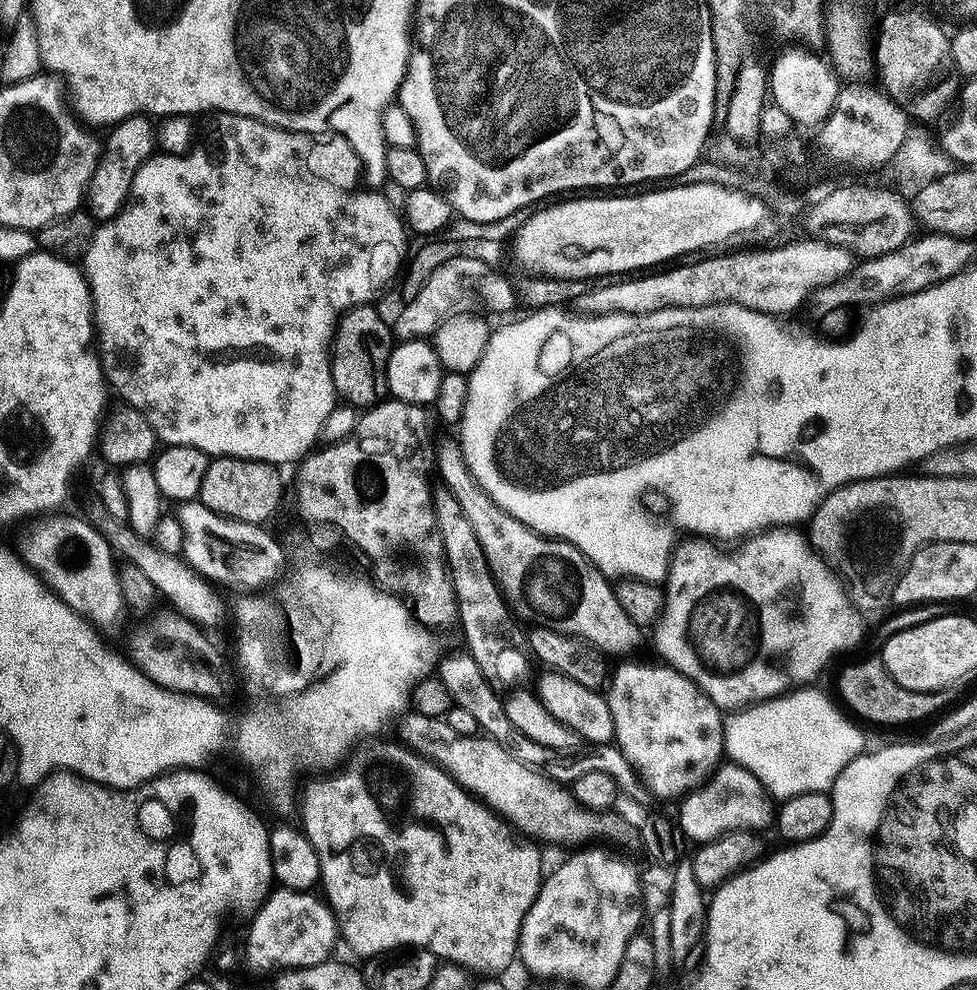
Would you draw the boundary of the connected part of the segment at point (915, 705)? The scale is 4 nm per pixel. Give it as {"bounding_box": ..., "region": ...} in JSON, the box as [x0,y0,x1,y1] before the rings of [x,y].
{"bounding_box":[839,658,953,724],"region":[[[880,658],[868,660],[865,664],[848,664],[840,672],[841,697],[839,696],[839,699],[841,701],[844,699],[849,704],[847,707],[861,721],[869,720],[872,724],[912,724],[915,720],[924,720],[927,716],[932,716],[935,712],[942,711],[951,702],[952,695],[953,693],[948,690],[915,692],[909,688],[903,688],[884,669],[883,659]]]}

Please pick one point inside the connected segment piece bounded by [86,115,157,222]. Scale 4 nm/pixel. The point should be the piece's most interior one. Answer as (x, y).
(131, 143)

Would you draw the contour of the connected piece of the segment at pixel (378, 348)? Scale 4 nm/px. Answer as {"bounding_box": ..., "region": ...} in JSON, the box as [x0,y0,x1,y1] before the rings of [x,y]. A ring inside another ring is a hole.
{"bounding_box":[333,306,393,410],"region":[[[361,306],[345,313],[334,346],[333,376],[339,395],[343,399],[345,396],[349,405],[367,410],[381,402],[386,392],[388,357],[393,349],[393,333],[386,322],[382,322],[375,307]]]}

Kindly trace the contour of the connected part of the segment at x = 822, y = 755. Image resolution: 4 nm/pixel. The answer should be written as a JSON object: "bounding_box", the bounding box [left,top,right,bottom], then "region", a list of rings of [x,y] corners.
{"bounding_box":[724,686,865,802],"region":[[[805,686],[772,700],[761,700],[759,704],[740,710],[744,712],[727,721],[724,747],[735,763],[749,768],[777,797],[782,796],[783,801],[787,802],[792,796],[803,792],[828,792],[847,765],[865,751],[864,732],[859,728],[861,725],[847,711],[839,712],[836,709],[837,701],[833,700],[826,693],[819,692],[816,686]]]}

